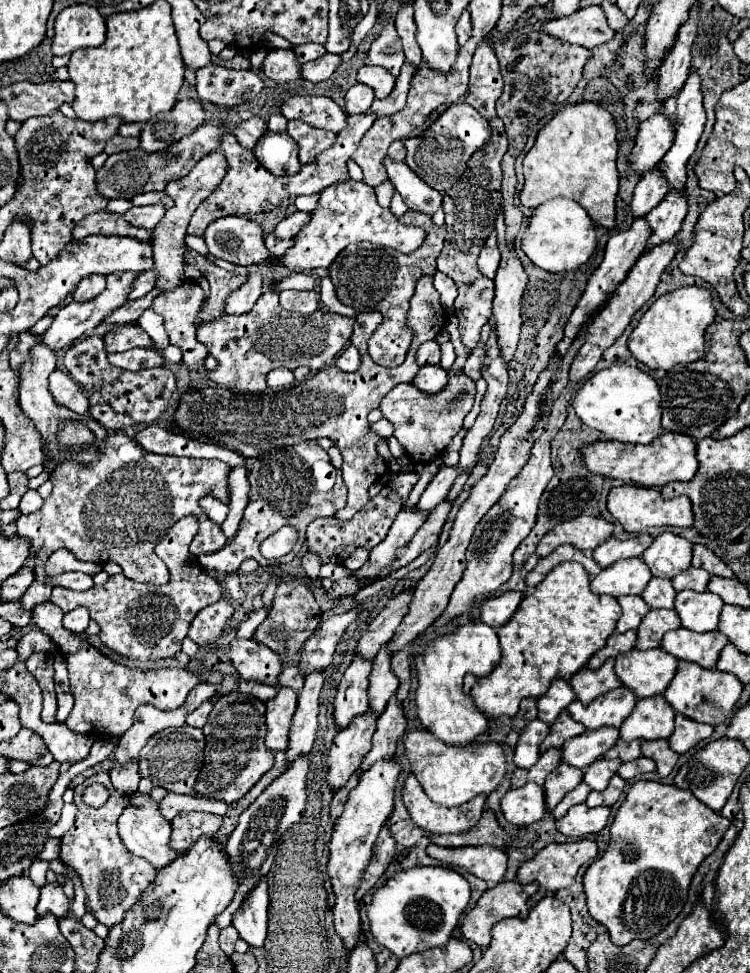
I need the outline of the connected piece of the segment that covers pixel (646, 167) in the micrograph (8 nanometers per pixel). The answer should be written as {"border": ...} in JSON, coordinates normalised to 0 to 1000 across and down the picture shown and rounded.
{"border":[[[872,117],[869,121],[859,123],[851,132],[848,148],[837,158],[843,175],[853,181],[869,177],[869,171],[875,171],[893,154],[896,142],[896,123],[891,123],[885,117]]]}

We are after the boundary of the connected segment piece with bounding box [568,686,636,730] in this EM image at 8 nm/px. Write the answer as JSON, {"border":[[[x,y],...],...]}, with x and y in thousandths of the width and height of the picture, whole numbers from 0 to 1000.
{"border":[[[832,705],[803,713],[795,717],[795,721],[779,726],[776,721],[763,721],[757,726],[757,732],[768,742],[773,742],[784,750],[797,750],[805,746],[819,746],[824,748],[843,732],[848,724],[848,717],[843,717],[840,709],[832,709]]]}

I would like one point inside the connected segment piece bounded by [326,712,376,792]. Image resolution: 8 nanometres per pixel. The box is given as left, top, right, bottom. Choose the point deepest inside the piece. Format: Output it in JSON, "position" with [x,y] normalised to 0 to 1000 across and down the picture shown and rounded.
{"position":[467,767]}

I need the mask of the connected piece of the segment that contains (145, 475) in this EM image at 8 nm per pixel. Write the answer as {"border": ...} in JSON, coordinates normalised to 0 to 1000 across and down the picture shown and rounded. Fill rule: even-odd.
{"border":[[[163,444],[144,446],[136,456],[136,467],[117,479],[91,473],[67,487],[72,497],[69,508],[59,514],[56,524],[27,530],[21,534],[24,549],[40,553],[40,571],[47,572],[47,597],[68,599],[100,607],[125,602],[124,593],[109,588],[88,588],[64,592],[59,580],[69,567],[88,563],[112,578],[155,578],[179,598],[216,602],[225,595],[221,581],[208,569],[205,561],[219,553],[221,545],[248,528],[264,532],[264,549],[253,559],[259,571],[283,569],[299,563],[301,551],[293,541],[280,536],[264,520],[272,508],[304,516],[304,485],[307,479],[293,473],[229,471],[197,467],[176,448]]]}

